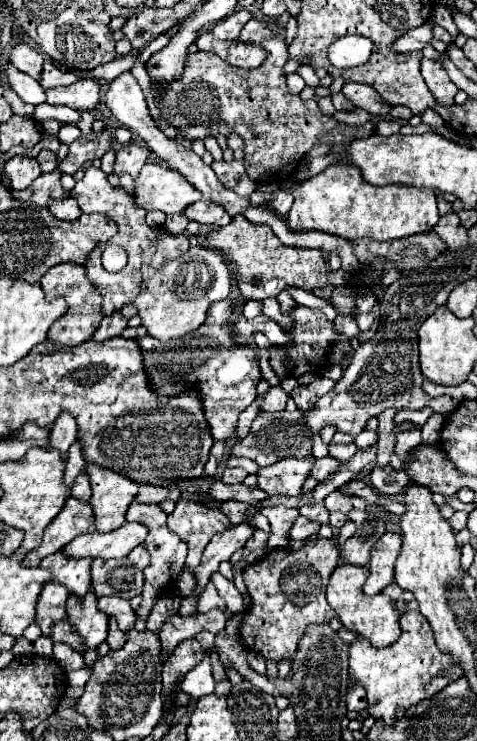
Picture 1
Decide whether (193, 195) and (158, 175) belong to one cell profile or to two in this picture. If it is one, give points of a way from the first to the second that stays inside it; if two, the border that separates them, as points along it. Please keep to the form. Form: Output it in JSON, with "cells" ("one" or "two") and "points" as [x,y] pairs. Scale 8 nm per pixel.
{"cells":"one","points":[[176,188]]}

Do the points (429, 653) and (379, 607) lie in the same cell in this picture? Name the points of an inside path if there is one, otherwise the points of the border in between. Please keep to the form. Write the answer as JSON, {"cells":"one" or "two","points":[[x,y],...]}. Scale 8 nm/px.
{"cells":"two","points":[[358,637],[367,638],[375,648],[392,646],[402,634],[399,621],[401,613]]}

